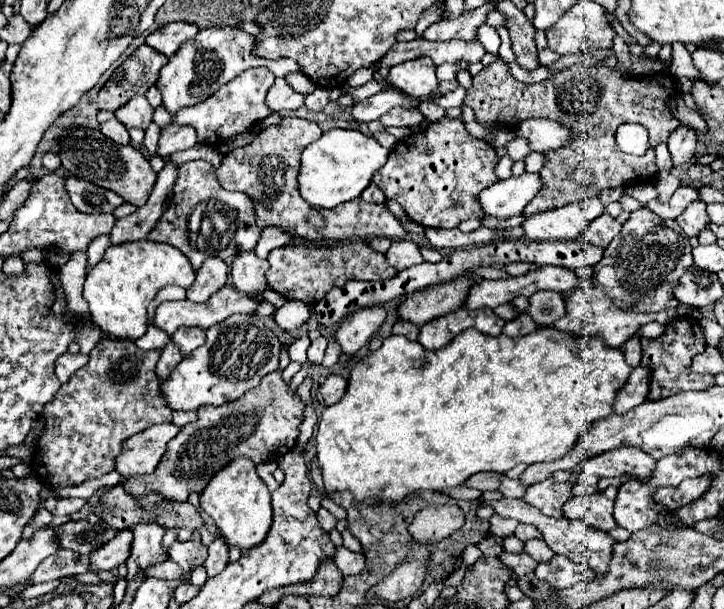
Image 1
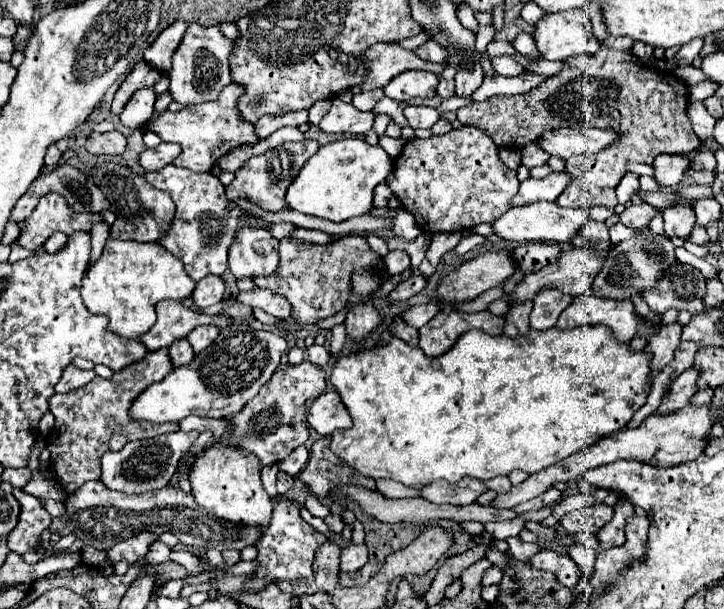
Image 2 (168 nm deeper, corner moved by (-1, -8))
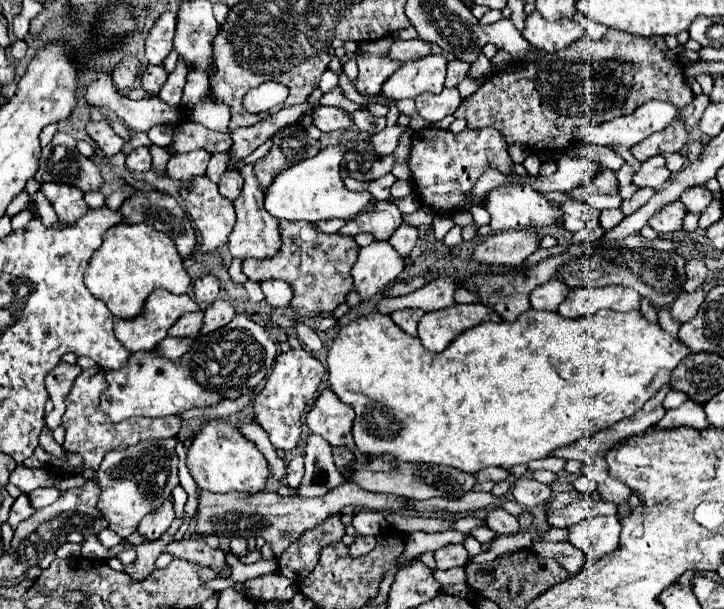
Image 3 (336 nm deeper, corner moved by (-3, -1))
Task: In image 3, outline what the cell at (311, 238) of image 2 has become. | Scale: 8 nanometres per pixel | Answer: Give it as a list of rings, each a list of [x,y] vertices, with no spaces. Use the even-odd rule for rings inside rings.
[[[385,204],[385,210],[371,210],[361,212],[359,216],[351,218],[339,232],[355,236],[359,232],[369,232],[377,240],[389,240],[389,236],[399,228],[401,224],[401,212],[393,204]]]

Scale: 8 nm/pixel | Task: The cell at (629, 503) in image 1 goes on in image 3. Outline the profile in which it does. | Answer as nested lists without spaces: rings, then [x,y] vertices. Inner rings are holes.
[[[595,516],[567,528],[567,532],[567,540],[577,546],[587,560],[595,562],[617,548],[621,524],[617,516]]]

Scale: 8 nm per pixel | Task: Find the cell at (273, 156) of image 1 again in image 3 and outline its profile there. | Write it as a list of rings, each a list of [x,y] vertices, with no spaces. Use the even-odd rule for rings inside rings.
[[[283,128],[273,136],[269,154],[255,162],[255,174],[261,182],[261,188],[265,190],[279,172],[291,168],[297,162],[313,158],[319,150],[319,140],[309,138],[305,128]]]

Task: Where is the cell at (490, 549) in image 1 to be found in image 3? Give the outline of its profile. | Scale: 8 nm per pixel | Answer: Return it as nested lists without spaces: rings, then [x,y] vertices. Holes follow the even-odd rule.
[[[449,544],[435,552],[435,562],[439,568],[455,568],[465,566],[469,560],[469,554],[463,544]]]

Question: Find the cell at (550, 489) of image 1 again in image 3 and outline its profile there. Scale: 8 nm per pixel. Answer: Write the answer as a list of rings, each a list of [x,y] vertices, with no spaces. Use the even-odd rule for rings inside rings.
[[[521,476],[521,478],[513,480],[511,492],[513,492],[513,498],[523,508],[535,508],[539,504],[545,504],[551,496],[551,488],[547,484],[541,484],[533,478],[527,478],[527,476]]]

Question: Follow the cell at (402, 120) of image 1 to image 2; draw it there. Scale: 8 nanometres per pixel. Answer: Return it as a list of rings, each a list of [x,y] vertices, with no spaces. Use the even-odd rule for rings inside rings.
[[[409,105],[409,107],[405,107],[405,119],[411,129],[419,129],[419,127],[431,129],[433,123],[439,119],[439,113],[433,107]]]

